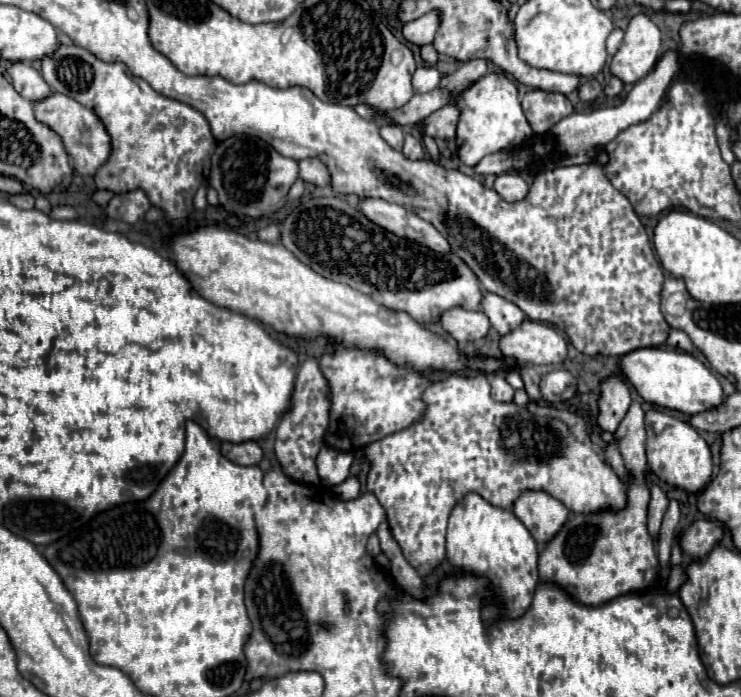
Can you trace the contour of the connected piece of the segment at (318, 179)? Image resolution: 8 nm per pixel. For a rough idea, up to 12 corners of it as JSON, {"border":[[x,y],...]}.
{"border":[[302,159],[300,177],[316,187],[330,183],[320,159]]}

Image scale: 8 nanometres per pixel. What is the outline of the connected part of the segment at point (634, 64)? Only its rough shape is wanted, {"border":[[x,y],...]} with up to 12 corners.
{"border":[[644,13],[630,19],[610,71],[624,83],[646,77],[662,33]]}

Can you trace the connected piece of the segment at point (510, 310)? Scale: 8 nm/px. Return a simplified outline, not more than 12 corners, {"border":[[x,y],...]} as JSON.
{"border":[[484,293],[482,309],[500,335],[526,317],[504,297]]}

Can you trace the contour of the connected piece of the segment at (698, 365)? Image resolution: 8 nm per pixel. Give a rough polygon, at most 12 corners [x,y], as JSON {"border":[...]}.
{"border":[[644,347],[622,357],[648,403],[696,415],[724,403],[692,353]]}

